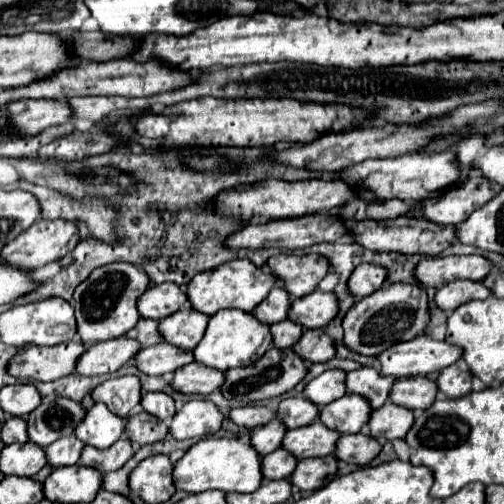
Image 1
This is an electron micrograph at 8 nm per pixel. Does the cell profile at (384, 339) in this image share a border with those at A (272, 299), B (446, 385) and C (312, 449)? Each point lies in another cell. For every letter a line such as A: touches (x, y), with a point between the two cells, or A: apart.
A: apart
B: apart
C: apart

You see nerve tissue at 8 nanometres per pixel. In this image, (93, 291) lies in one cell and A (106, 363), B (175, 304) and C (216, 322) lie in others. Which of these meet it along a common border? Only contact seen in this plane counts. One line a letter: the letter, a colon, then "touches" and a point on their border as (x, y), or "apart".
A: touches (108, 339)
B: touches (138, 299)
C: apart

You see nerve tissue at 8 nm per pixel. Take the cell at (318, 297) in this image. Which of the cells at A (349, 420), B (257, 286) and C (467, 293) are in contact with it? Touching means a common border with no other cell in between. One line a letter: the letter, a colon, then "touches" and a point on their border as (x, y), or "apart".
A: apart
B: apart
C: apart

